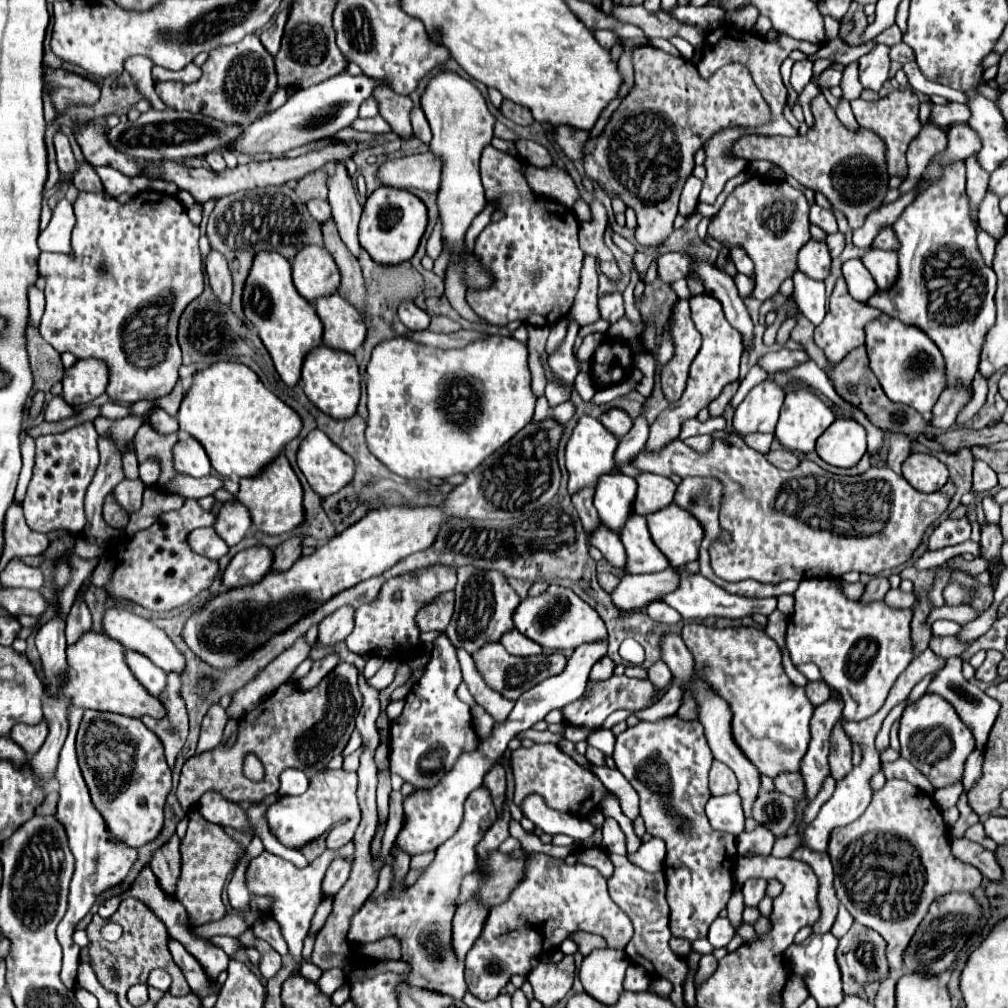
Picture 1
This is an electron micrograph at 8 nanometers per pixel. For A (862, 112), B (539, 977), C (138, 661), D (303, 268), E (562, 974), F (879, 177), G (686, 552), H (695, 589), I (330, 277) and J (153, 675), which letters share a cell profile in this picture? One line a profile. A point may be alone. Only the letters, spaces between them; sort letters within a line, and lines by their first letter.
A
B E
C J
D I
F
G
H

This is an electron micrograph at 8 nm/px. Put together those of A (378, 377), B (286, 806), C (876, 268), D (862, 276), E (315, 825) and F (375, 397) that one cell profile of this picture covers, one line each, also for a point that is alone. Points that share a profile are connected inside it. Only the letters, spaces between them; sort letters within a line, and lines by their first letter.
A F
B E
C
D

